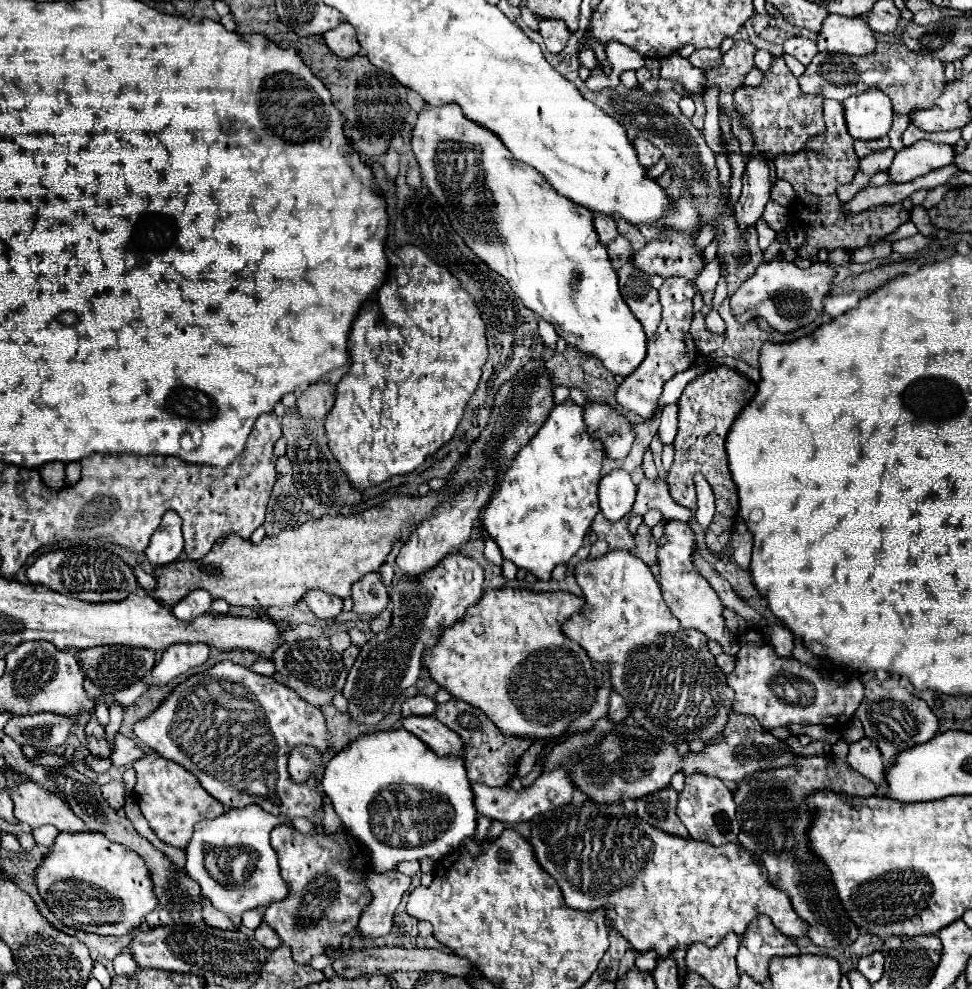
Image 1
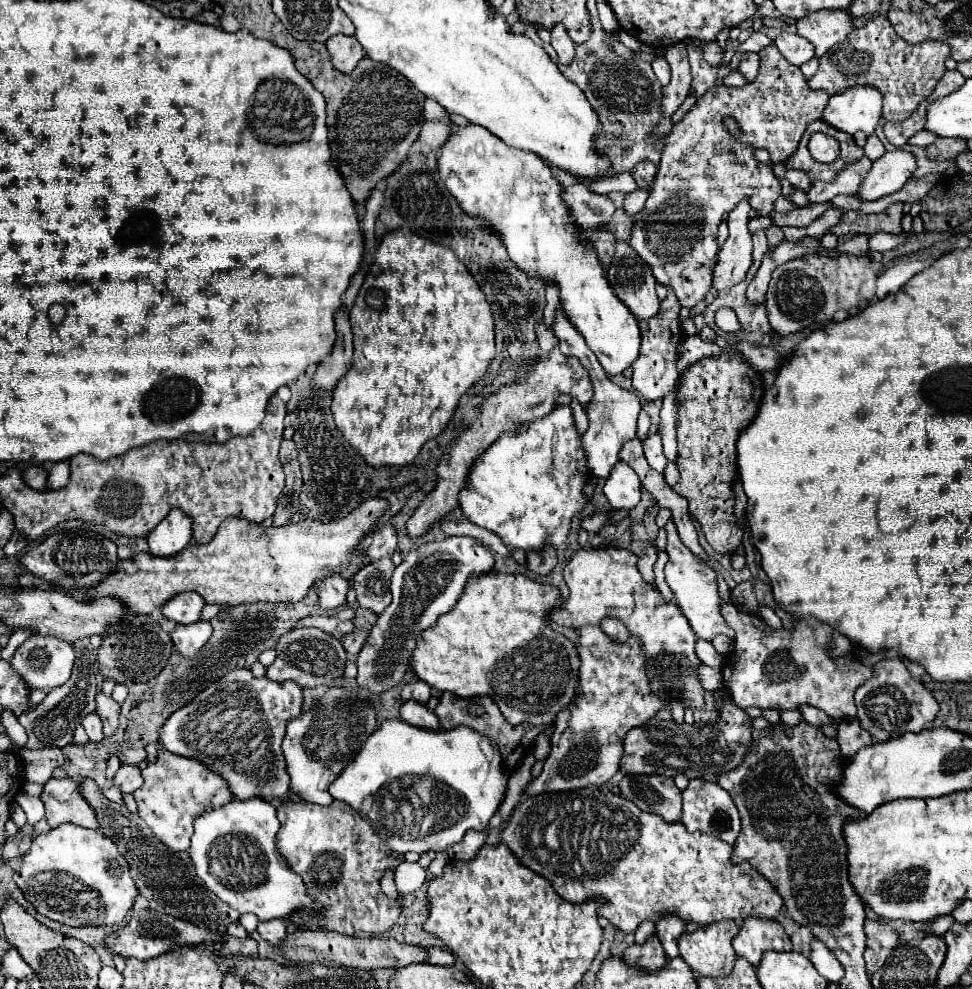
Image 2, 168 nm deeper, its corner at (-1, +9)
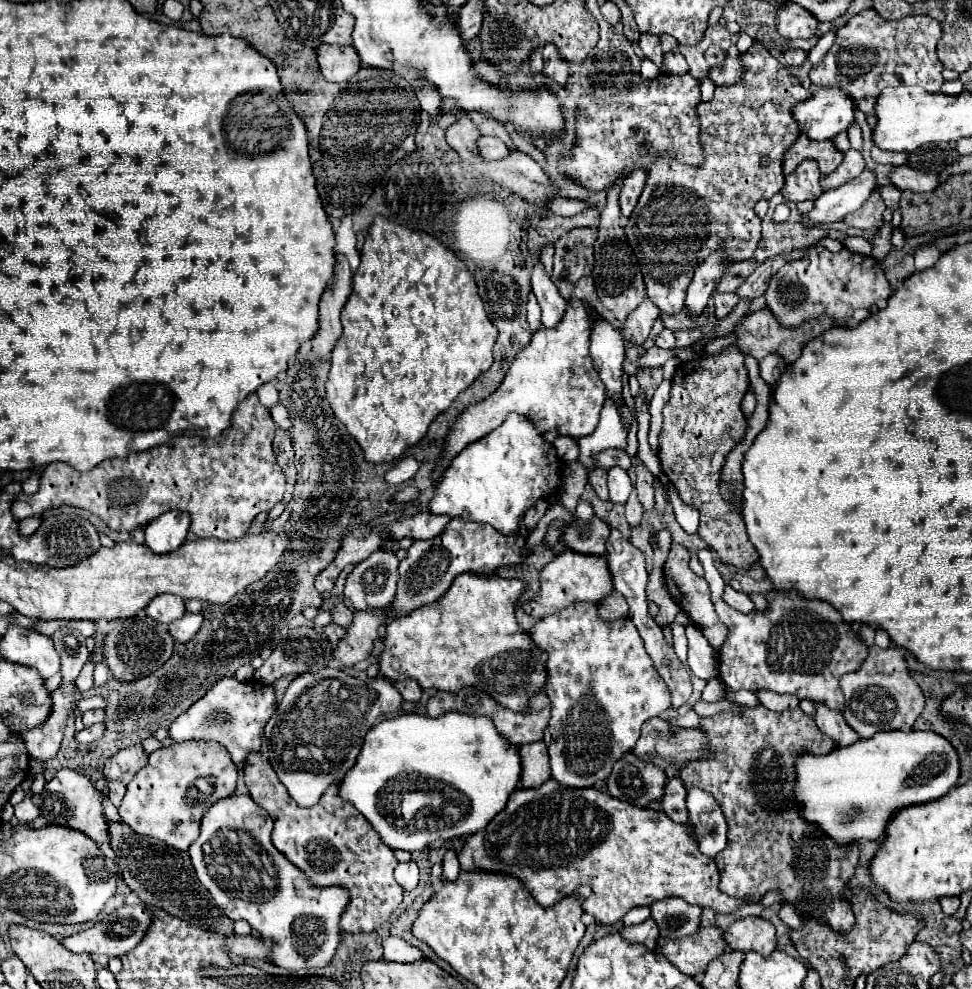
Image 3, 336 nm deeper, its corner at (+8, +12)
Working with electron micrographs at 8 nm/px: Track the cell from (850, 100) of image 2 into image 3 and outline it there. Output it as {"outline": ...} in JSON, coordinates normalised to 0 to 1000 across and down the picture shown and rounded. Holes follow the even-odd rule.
{"outline":[[[842,90],[815,114],[833,141],[858,141],[879,124],[879,102],[864,90]]]}

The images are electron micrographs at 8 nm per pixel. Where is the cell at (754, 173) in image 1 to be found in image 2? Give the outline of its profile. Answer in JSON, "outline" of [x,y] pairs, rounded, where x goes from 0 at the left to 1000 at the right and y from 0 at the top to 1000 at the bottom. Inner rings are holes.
{"outline":[[[764,202],[754,214],[750,214],[750,241],[740,253],[738,269],[734,271],[734,291],[738,295],[750,293],[752,289],[760,287],[771,269],[773,269],[773,235],[769,233],[769,216],[773,214],[773,208],[769,202]]]}

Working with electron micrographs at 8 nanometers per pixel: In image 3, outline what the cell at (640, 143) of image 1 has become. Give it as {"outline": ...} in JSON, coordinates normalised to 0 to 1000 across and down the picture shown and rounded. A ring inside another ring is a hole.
{"outline":[[[652,171],[652,175],[644,177],[640,193],[638,193],[640,217],[646,219],[650,215],[650,211],[656,205],[656,199],[658,199],[660,191],[663,191],[663,185],[665,185],[665,173],[660,173],[660,171]]]}

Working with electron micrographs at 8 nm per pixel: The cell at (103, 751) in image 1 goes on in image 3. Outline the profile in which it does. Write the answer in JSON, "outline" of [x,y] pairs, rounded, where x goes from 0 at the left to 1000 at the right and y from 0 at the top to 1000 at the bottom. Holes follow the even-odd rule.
{"outline":[[[95,717],[95,719],[84,721],[84,731],[86,731],[86,735],[93,735],[93,733],[97,733],[97,731],[107,729],[107,725],[109,725],[109,721],[107,721],[105,717]]]}

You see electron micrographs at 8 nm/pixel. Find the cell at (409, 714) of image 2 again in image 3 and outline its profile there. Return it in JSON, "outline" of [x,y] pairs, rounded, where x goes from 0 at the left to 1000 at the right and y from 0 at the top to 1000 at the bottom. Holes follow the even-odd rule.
{"outline":[[[331,676],[327,680],[313,680],[307,683],[298,695],[294,697],[292,707],[286,711],[284,723],[278,725],[274,733],[274,749],[276,749],[276,765],[278,774],[282,776],[286,788],[296,798],[298,806],[309,816],[325,814],[331,802],[344,792],[354,786],[354,782],[364,774],[370,757],[372,757],[372,743],[385,733],[389,723],[407,721],[414,715],[414,703],[403,695],[399,687],[385,687],[379,691],[370,691],[370,687],[358,685],[352,676]]]}

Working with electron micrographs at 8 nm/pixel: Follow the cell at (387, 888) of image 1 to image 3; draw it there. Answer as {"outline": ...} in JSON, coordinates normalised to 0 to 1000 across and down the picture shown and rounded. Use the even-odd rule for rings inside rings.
{"outline":[[[426,871],[420,873],[412,873],[405,879],[405,889],[412,893],[412,897],[416,901],[424,901],[430,897],[430,875]]]}

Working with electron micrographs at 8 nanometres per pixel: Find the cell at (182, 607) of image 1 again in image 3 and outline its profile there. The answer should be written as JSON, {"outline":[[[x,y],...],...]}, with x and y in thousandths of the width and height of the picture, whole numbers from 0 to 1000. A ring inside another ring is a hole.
{"outline":[[[179,602],[160,604],[160,606],[154,608],[154,612],[150,614],[150,622],[156,624],[158,628],[167,630],[167,632],[173,632],[173,630],[181,628],[181,626],[187,624],[189,620],[191,620],[189,608],[187,608],[185,604],[179,604]]]}

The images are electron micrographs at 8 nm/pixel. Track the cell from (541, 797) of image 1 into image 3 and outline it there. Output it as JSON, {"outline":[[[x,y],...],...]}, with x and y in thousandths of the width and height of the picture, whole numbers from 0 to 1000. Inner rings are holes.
{"outline":[[[611,610],[586,612],[578,620],[560,624],[545,636],[545,642],[549,650],[566,662],[562,672],[562,703],[568,711],[568,727],[564,733],[568,741],[568,751],[564,755],[568,788],[580,796],[609,796],[613,790],[623,788],[630,774],[652,755],[660,731],[681,723],[689,715],[689,699],[665,662],[652,630],[648,626],[621,630],[615,626]]]}

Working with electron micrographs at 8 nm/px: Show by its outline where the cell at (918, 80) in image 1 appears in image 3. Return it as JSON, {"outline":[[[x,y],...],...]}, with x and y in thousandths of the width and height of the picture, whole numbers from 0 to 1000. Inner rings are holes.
{"outline":[[[891,9],[879,15],[868,27],[860,29],[860,41],[848,60],[835,68],[833,82],[844,88],[862,88],[874,94],[883,110],[891,116],[899,116],[899,102],[903,102],[903,94],[912,88],[947,86],[957,94],[967,92],[971,84],[971,68],[963,58],[967,37],[967,23],[953,15],[912,21],[899,9]]]}

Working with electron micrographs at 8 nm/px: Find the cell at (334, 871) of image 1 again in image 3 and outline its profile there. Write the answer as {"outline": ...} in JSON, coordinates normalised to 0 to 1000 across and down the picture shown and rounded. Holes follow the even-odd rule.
{"outline":[[[259,761],[253,767],[251,788],[259,808],[276,820],[282,828],[280,852],[282,856],[325,895],[348,895],[360,903],[360,915],[352,923],[350,939],[356,943],[381,943],[387,941],[414,913],[414,897],[405,891],[403,881],[409,875],[405,860],[395,854],[381,838],[381,832],[364,814],[348,806],[348,792],[340,794],[323,816],[309,816],[286,790],[280,774],[267,763]]]}

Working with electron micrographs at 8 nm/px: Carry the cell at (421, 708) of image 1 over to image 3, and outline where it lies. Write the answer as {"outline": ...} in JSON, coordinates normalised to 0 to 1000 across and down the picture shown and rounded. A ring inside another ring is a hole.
{"outline":[[[426,687],[407,689],[405,695],[414,701],[414,705],[416,705],[418,709],[432,709],[432,705],[434,705],[434,697],[432,697],[432,693],[430,693]]]}

